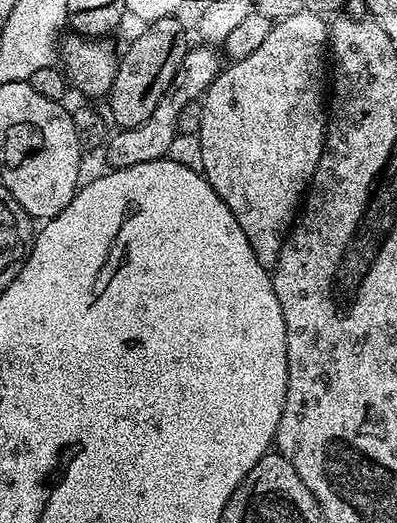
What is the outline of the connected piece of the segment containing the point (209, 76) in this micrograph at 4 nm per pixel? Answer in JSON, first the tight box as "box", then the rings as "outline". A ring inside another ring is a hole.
{"box":[103,43,223,169],"outline":[[[204,43],[190,48],[186,53],[179,71],[175,71],[175,79],[171,87],[167,87],[164,99],[151,111],[151,115],[139,127],[130,129],[118,128],[117,134],[108,138],[104,146],[103,154],[109,160],[107,163],[109,169],[122,169],[123,167],[135,167],[135,163],[151,163],[160,161],[166,156],[171,147],[171,139],[178,135],[178,125],[180,123],[180,113],[186,107],[187,103],[198,100],[204,94],[205,90],[217,77],[223,68],[222,58],[219,56],[216,48],[210,47]]]}

